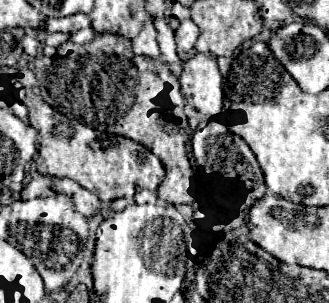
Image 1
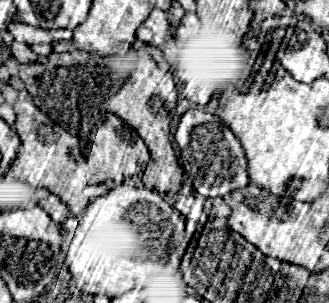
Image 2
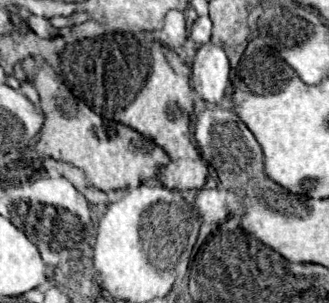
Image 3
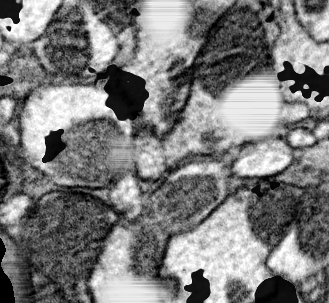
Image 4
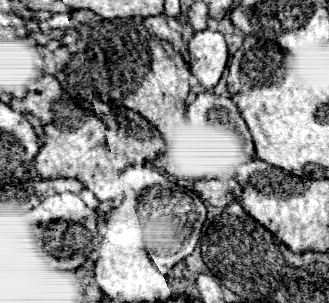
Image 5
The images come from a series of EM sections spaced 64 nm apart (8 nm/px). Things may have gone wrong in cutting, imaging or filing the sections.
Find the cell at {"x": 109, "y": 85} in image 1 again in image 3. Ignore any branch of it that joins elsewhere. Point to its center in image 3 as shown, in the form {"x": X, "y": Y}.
{"x": 124, "y": 76}

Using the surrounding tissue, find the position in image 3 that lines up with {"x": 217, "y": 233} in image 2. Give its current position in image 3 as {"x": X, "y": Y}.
{"x": 231, "y": 233}

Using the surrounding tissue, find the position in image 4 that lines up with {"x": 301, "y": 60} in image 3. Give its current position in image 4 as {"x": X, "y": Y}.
{"x": 287, "y": 253}

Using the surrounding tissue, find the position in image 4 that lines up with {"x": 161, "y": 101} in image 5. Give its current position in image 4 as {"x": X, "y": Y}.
{"x": 203, "y": 121}

